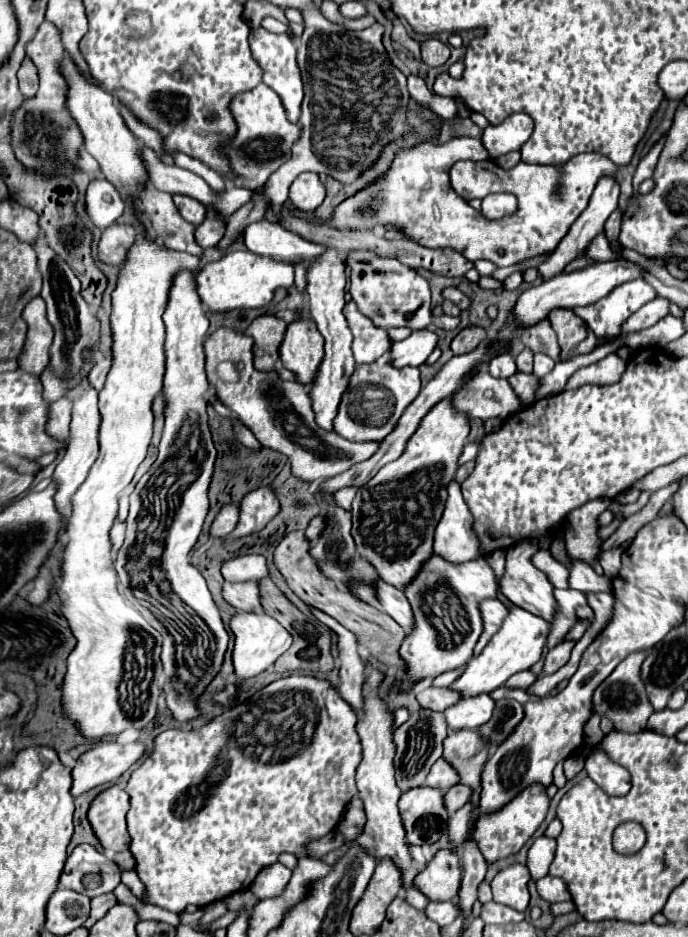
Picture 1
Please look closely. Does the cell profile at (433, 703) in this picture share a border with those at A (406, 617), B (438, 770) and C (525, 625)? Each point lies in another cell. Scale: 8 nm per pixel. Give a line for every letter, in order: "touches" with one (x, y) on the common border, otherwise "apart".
A: apart
B: apart
C: touches (455, 691)

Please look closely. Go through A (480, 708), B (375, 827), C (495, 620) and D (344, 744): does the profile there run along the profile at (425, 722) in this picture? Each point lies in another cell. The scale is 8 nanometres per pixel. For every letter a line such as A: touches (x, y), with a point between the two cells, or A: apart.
A: touches (445, 720)
B: touches (393, 762)
C: apart
D: apart

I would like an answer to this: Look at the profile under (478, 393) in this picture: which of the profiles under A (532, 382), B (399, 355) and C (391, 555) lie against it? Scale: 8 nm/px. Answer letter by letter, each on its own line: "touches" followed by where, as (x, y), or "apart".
A: touches (514, 390)
B: apart
C: touches (458, 410)

